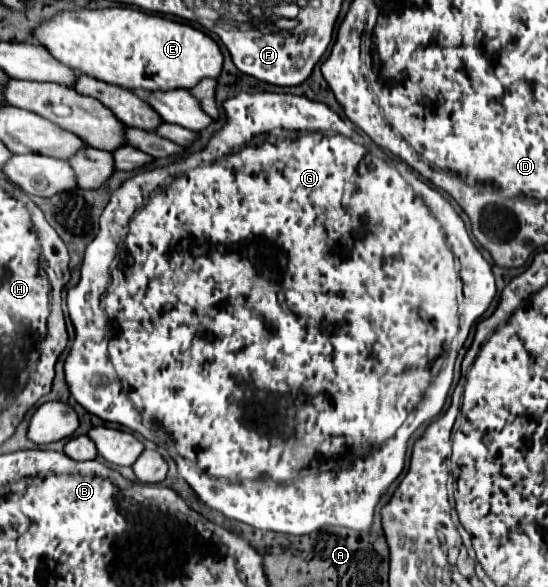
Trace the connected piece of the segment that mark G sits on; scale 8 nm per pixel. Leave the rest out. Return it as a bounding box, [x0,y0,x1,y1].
[64,93,496,536]

